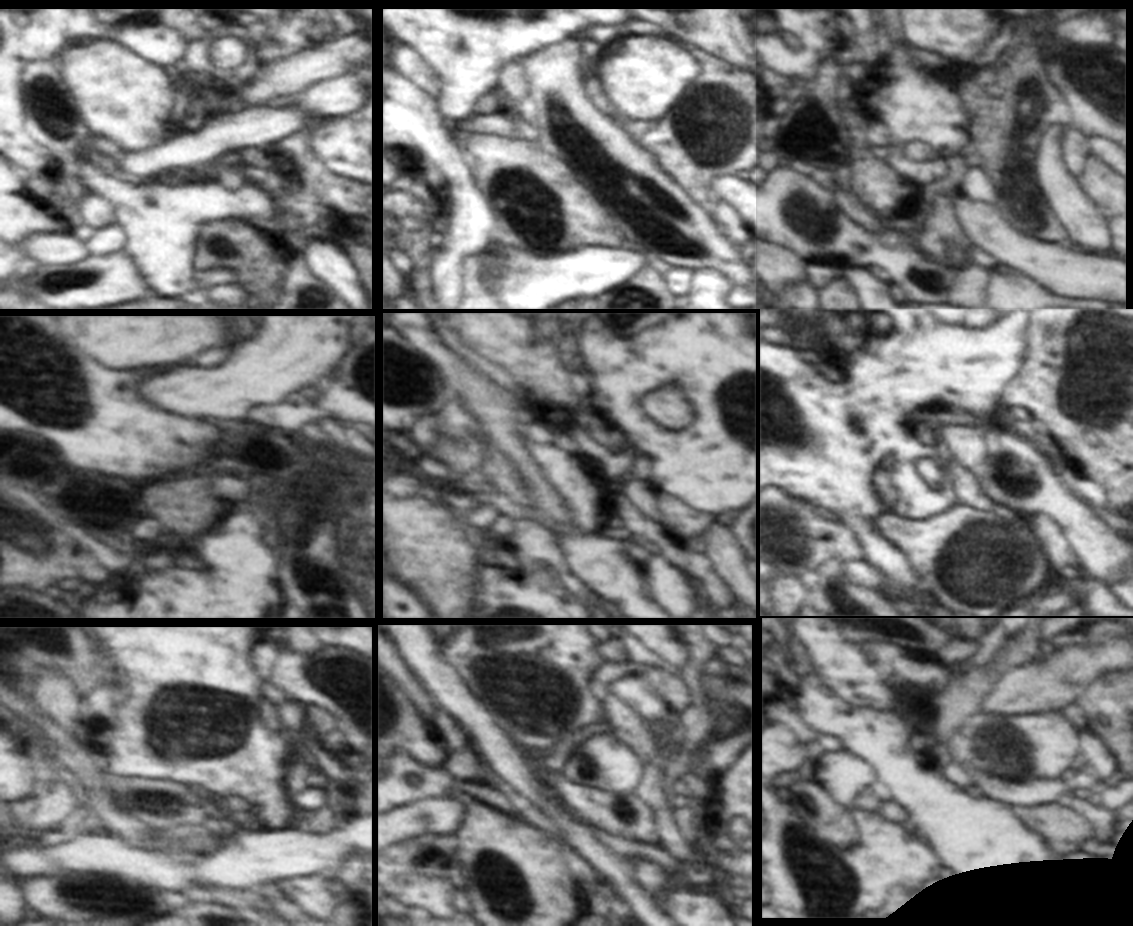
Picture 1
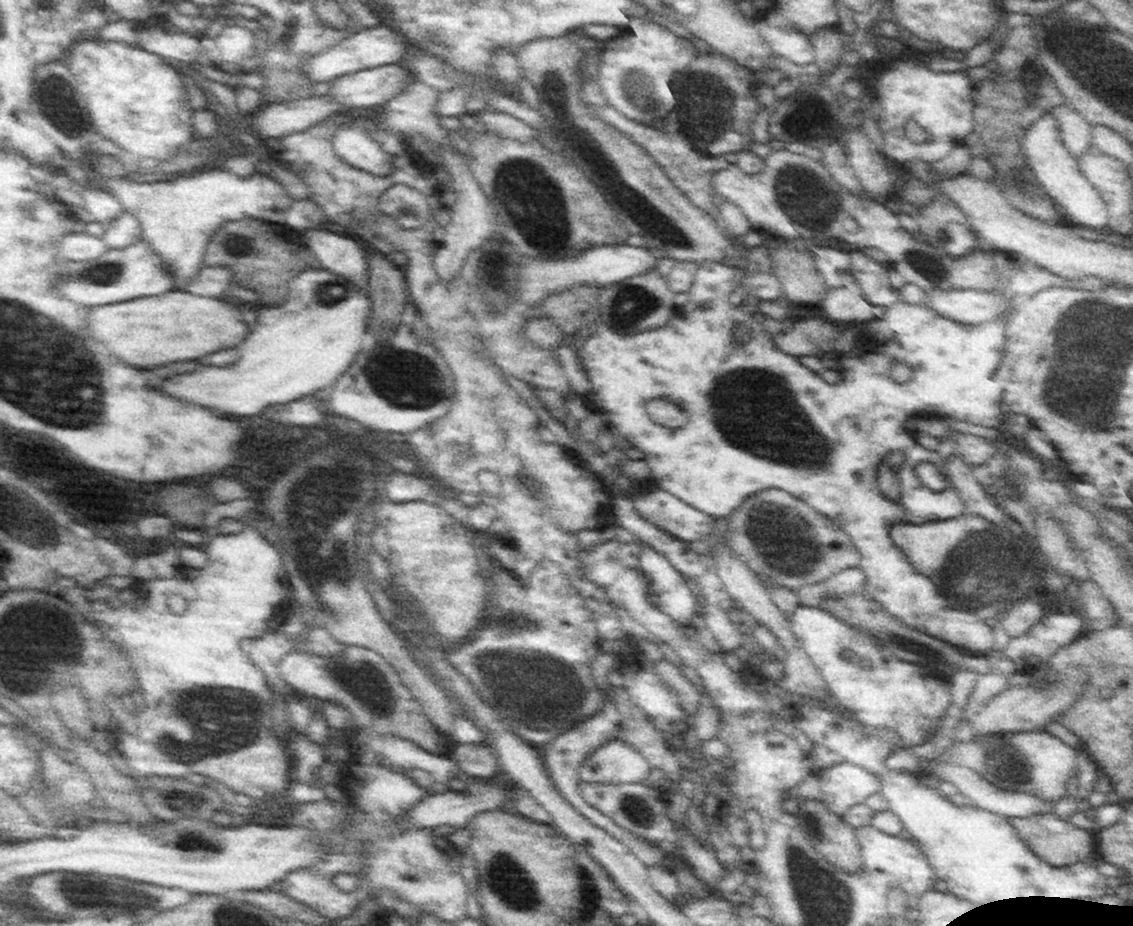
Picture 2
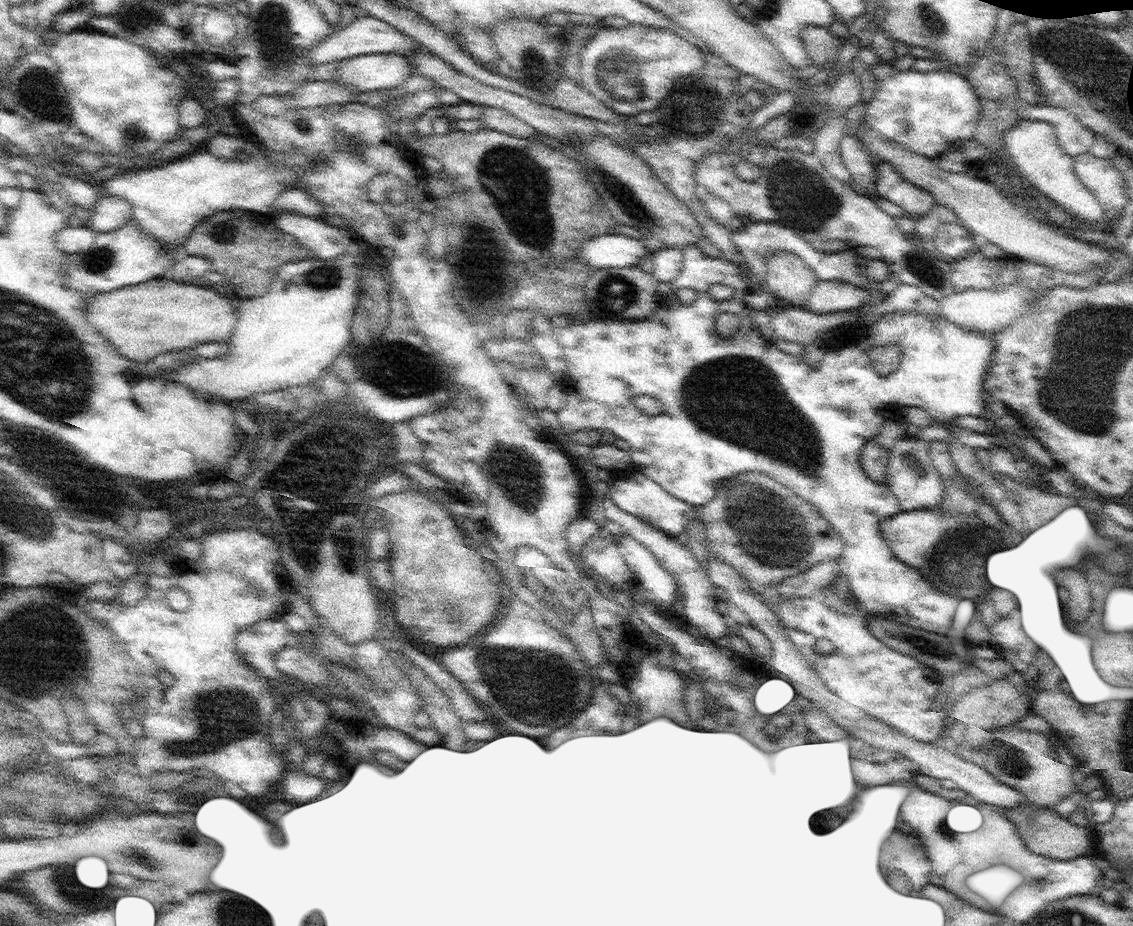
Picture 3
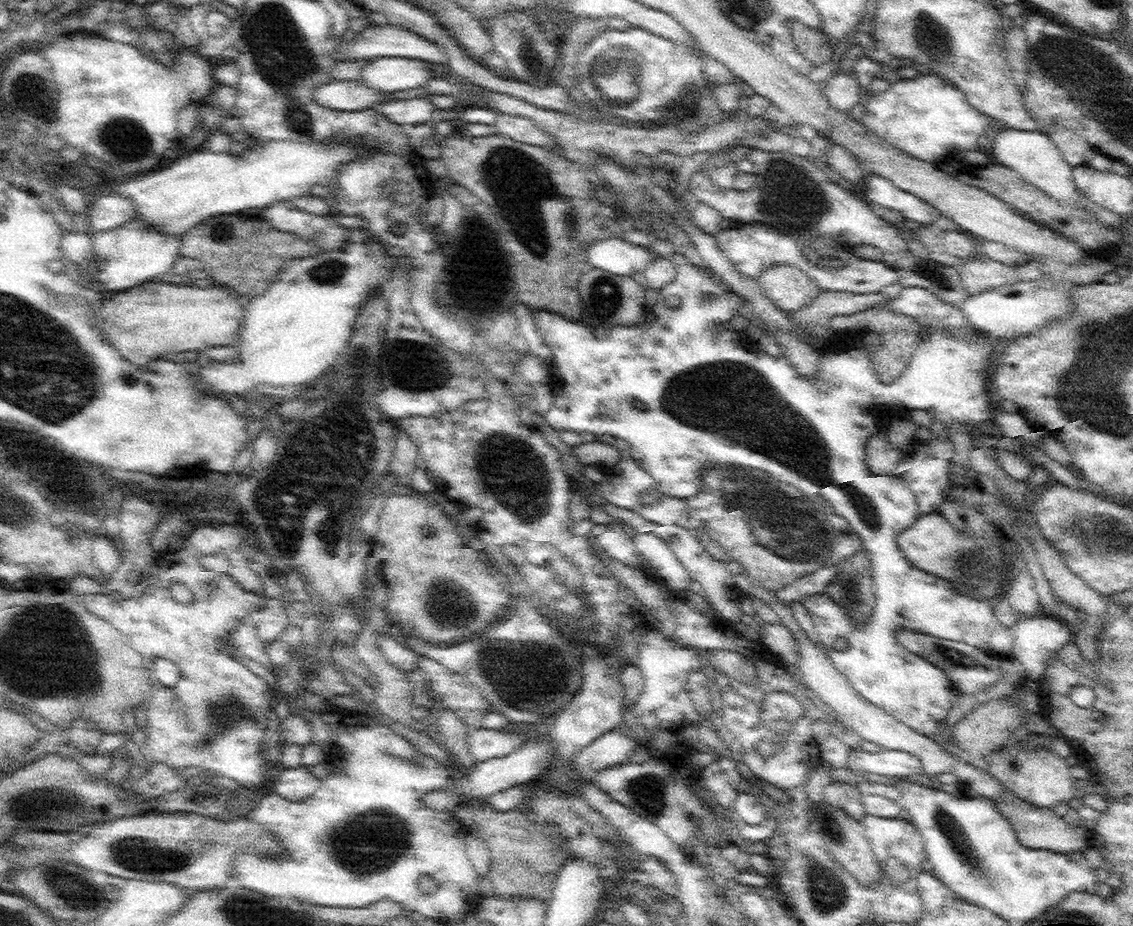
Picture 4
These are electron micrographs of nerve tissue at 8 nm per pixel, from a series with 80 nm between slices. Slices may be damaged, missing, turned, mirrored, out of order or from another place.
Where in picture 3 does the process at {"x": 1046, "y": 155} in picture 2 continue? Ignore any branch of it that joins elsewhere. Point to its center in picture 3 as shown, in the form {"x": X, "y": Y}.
{"x": 1033, "y": 147}

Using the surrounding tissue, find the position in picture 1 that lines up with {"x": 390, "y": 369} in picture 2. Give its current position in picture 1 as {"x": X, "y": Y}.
{"x": 388, "y": 367}

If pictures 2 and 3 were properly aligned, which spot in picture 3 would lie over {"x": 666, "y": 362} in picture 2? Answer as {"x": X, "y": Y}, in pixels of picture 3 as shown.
{"x": 650, "y": 353}

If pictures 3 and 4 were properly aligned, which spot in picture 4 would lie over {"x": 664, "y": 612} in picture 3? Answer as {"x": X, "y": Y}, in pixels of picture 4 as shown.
{"x": 684, "y": 600}

